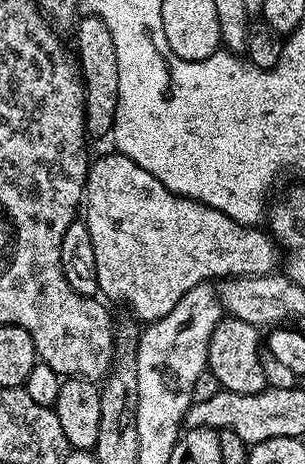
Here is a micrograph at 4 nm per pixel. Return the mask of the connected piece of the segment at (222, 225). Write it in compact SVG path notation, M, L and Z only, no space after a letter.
M110 154L101 156L96 163L94 160L88 166L85 188L85 211L87 207L85 222L89 229L89 237L93 237L93 254L97 261L97 281L100 292L104 296L107 294L115 303L124 303L136 315L132 315L136 320L142 321L144 324L156 323L158 319L168 315L173 309L173 305L177 305L177 301L181 301L181 297L185 293L189 293L189 289L193 289L198 283L211 280L219 281L224 277L238 277L240 275L269 275L278 268L275 266L278 265L279 259L281 263L281 251L266 230L259 231L260 229L256 226L244 227L243 224L233 221L228 215L217 209L206 207L205 204L199 203L195 199L184 199L181 195L174 195L165 185L161 185L161 181L157 181L157 177L153 177L153 173L141 169L141 165L137 165L137 161L133 161L127 155Z

